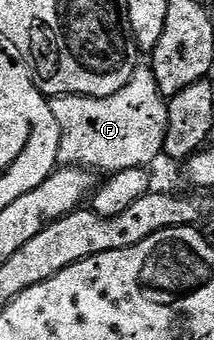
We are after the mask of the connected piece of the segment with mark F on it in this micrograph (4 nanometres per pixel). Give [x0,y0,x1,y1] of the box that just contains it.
[51,64,169,174]

